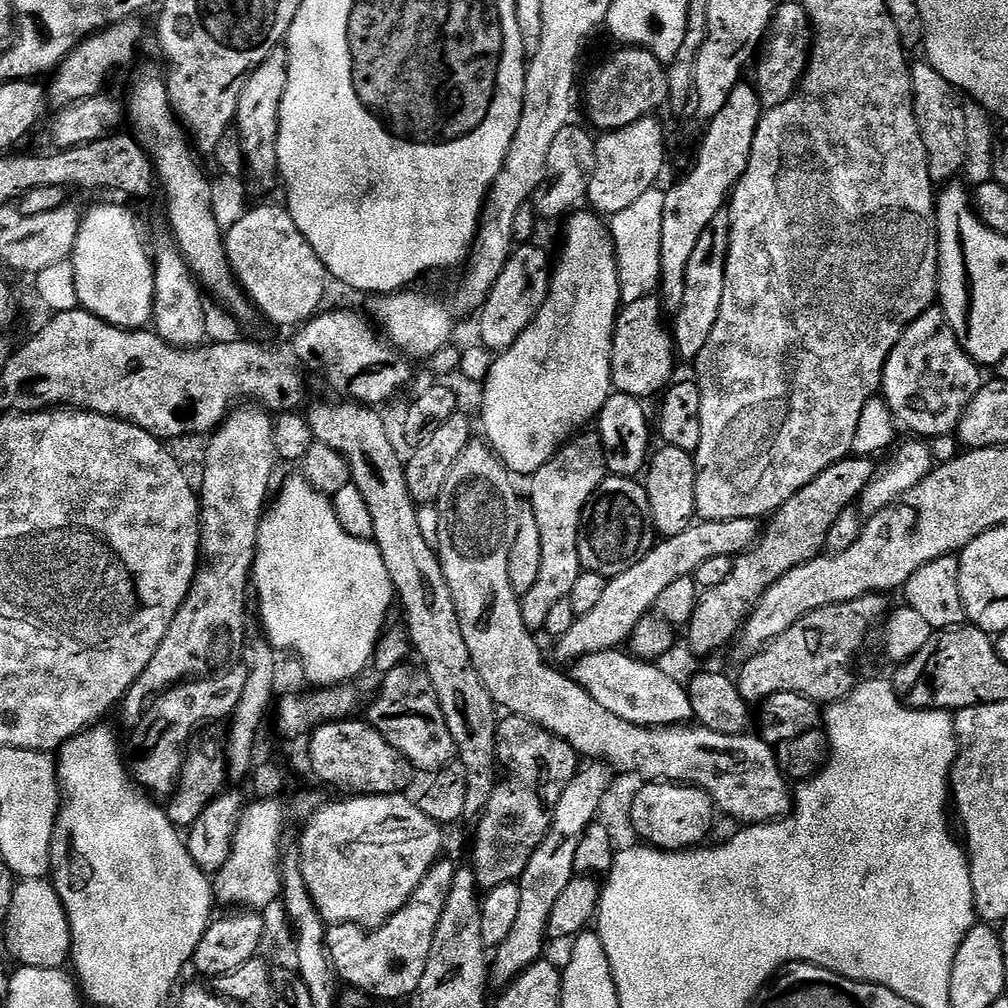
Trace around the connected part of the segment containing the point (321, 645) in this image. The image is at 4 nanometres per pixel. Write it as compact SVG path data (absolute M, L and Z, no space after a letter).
M296 474L293 480L288 480L280 488L280 497L265 511L264 519L260 522L258 530L258 542L256 543L256 564L252 568L252 578L254 581L254 592L260 595L260 620L264 623L263 631L269 643L274 649L281 653L293 652L300 659L300 664L304 667L304 676L312 686L344 686L363 670L364 667L373 663L373 656L376 647L386 632L384 623L388 620L388 611L394 608L394 589L392 579L386 570L386 562L382 562L382 554L378 546L372 540L359 540L346 530L338 522L338 518L332 509L332 501L324 493L316 491L303 475Z

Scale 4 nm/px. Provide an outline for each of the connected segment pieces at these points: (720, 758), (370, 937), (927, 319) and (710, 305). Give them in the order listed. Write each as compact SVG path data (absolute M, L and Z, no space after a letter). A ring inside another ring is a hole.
M487 443L467 444L462 454L458 454L454 466L450 466L446 486L442 486L442 494L434 505L434 547L440 557L442 574L446 574L446 582L458 610L466 650L470 650L474 670L478 670L492 699L505 713L521 716L545 728L565 740L576 751L577 757L589 756L589 761L603 762L613 773L641 776L644 782L671 782L701 788L719 811L721 808L730 819L737 820L737 825L770 824L784 819L792 811L794 796L789 781L776 765L773 745L761 740L759 735L727 736L699 726L643 728L634 722L626 722L626 718L618 718L618 714L610 714L610 710L598 706L598 702L594 702L582 686L575 684L565 673L563 676L559 667L556 669L544 664L544 656L536 645L537 637L528 631L526 622L522 622L520 597L510 586L510 546L514 546L514 538L518 534L518 514L522 507L511 479L513 477L508 469Z
M441 858L432 865L432 869L424 875L418 890L406 901L388 921L377 928L362 928L358 924L334 924L325 931L324 943L328 946L328 959L336 969L337 977L348 983L349 989L361 992L369 998L377 996L380 1000L404 1000L415 997L418 986L422 982L422 974L426 974L426 958L430 958L430 946L434 946L434 930L438 926L438 918L442 918L442 910L449 897L450 886L456 877L457 865L451 864L447 858Z
M933 306L925 310L910 327L904 330L894 350L890 350L884 367L882 399L888 405L893 417L912 431L909 433L920 438L946 436L959 429L960 419L964 416L965 410L970 406L973 398L979 394L982 387L980 372L982 372L981 365L968 357L966 350L958 342L943 308Z
M721 214L706 226L702 233L702 238L698 238L698 247L695 248L690 262L686 265L686 290L682 293L682 306L675 309L676 321L671 321L670 331L672 342L676 350L676 355L681 361L695 362L702 354L702 346L706 346L706 341L710 338L710 333L714 331L714 322L718 322L718 310L722 304L722 290L726 290L726 258L728 257L728 247L730 246L730 225L727 215Z

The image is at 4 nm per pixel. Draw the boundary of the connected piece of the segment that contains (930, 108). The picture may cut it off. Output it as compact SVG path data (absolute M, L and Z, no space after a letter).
M921 60L911 65L912 105L918 119L923 146L927 154L927 173L934 184L949 183L963 169L966 152L966 118L963 105L956 102L952 84L934 70L932 64Z

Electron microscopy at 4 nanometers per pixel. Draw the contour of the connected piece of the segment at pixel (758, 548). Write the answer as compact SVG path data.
M868 458L839 460L837 464L830 466L822 474L818 474L818 478L814 478L814 482L802 486L802 490L798 490L798 494L794 494L794 498L787 500L777 512L771 513L770 519L767 521L769 524L766 524L763 529L762 539L759 543L749 548L743 556L735 557L730 578L726 578L726 582L722 582L722 586L714 586L699 593L696 609L686 626L688 648L694 655L708 656L711 652L726 647L731 640L733 643L739 637L744 623L748 621L748 615L756 609L756 603L760 600L760 596L766 594L766 590L770 590L770 586L774 586L774 582L778 582L778 578L782 578L790 570L810 562L815 556L819 556L825 551L826 536L830 534L830 528L834 526L834 522L838 522L838 514L842 514L842 510L853 507L859 501L862 492L866 490L866 486L872 481L874 475L872 463L873 461Z

